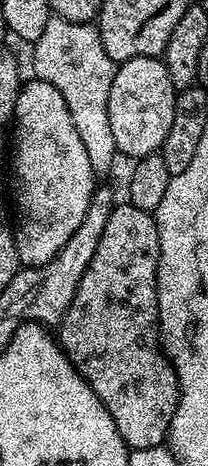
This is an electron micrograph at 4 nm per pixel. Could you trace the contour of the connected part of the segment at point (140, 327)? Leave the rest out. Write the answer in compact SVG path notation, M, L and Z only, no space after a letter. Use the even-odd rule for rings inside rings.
M131 204L123 205L113 205L110 220L106 220L106 228L102 228L102 240L98 240L98 248L94 251L94 260L90 260L86 272L82 272L82 280L74 292L74 300L70 300L70 308L64 313L64 319L58 323L58 341L61 348L64 349L64 355L72 361L72 367L88 381L90 388L94 388L94 392L98 396L98 400L102 400L106 412L110 412L110 420L114 420L114 428L118 428L128 449L137 450L138 448L154 448L167 443L170 420L174 420L174 412L180 399L180 382L176 379L176 369L173 368L160 345L160 313L158 312L158 292L156 291L156 273L160 259L158 224L149 211Z

